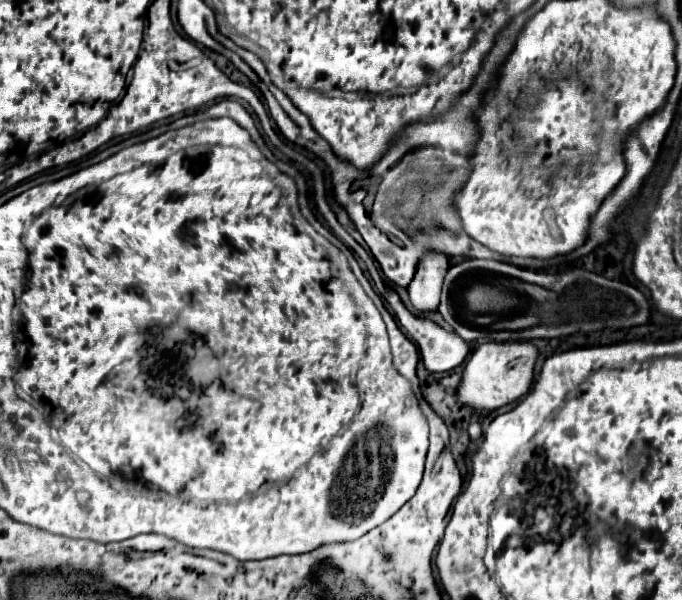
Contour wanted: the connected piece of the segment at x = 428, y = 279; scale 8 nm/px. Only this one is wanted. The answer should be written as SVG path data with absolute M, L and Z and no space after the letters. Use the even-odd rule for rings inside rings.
M426 252L426 256L418 260L418 272L408 286L410 300L418 312L432 312L438 308L442 280L448 268L448 256L442 256L442 252Z

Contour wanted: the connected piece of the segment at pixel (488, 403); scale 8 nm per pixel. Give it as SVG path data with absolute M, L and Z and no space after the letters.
M486 342L478 346L466 364L464 378L458 386L458 398L464 406L470 406L476 416L484 410L496 410L524 396L534 380L534 366L538 360L538 348L528 342Z

